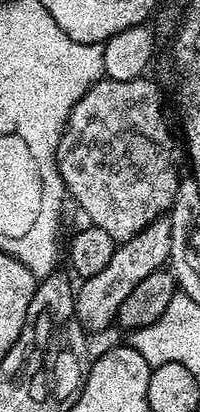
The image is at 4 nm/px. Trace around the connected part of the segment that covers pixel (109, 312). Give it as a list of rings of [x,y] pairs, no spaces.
[[[167,214],[159,216],[141,234],[122,241],[116,247],[114,254],[105,262],[105,267],[98,274],[86,277],[83,285],[78,285],[75,293],[75,317],[79,324],[88,333],[103,332],[110,324],[116,323],[121,302],[129,298],[129,293],[143,281],[149,278],[149,274],[160,271],[170,261],[171,240],[170,240],[170,218]]]

